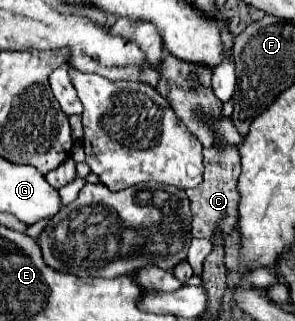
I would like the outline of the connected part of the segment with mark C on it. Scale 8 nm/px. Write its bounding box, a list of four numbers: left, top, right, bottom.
[155,54,245,240]

